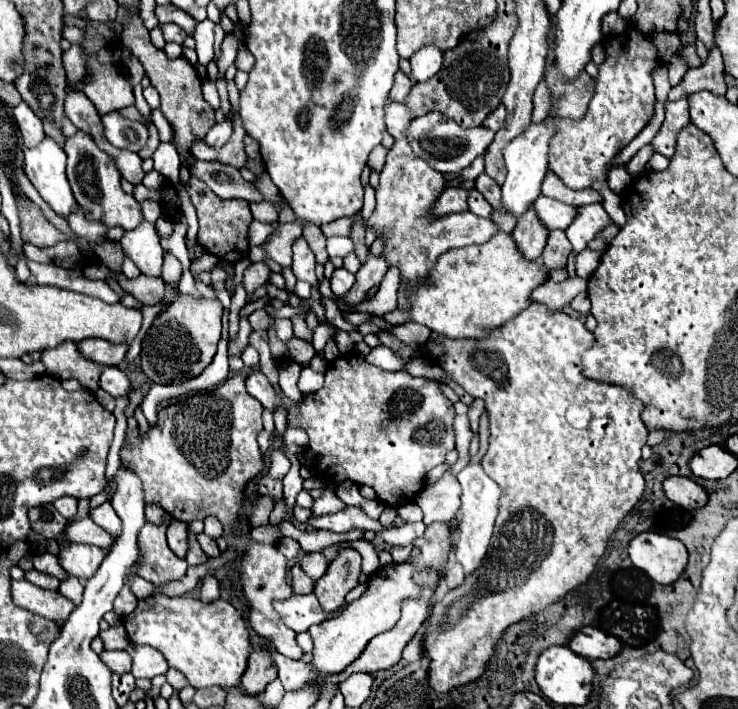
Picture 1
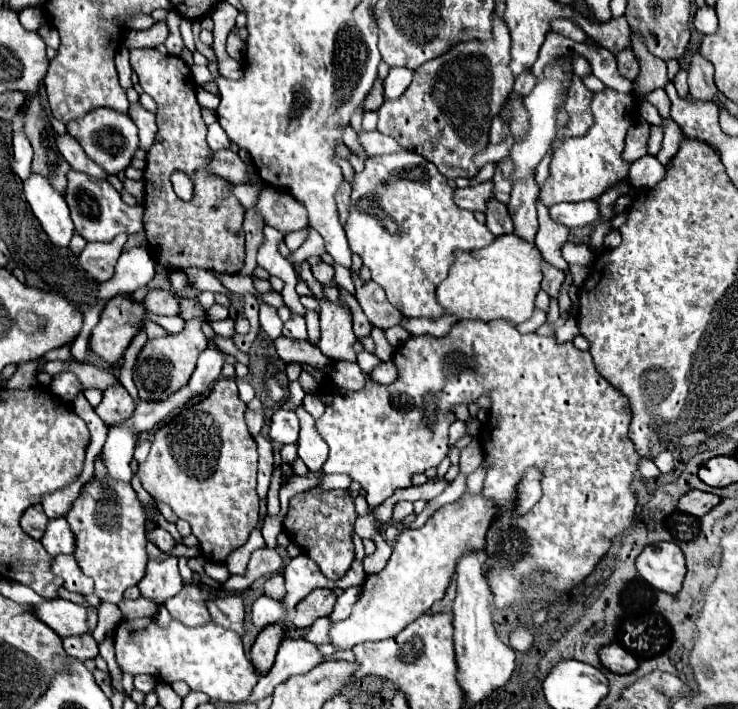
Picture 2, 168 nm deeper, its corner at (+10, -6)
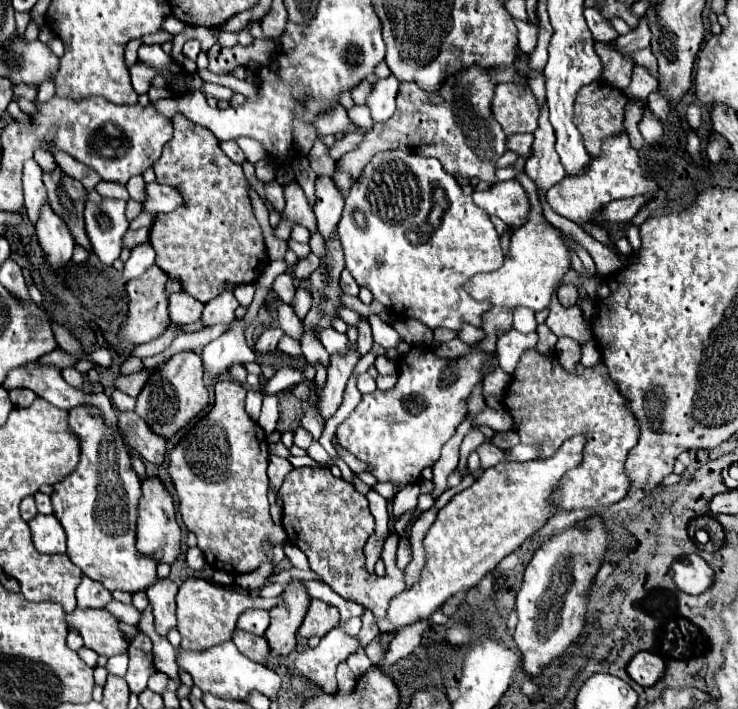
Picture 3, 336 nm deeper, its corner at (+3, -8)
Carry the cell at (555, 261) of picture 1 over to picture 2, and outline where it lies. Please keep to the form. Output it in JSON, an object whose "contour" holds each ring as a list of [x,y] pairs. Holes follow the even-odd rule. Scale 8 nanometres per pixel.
{"contour":[[[542,260],[542,274],[544,274],[544,280],[542,280],[542,290],[548,292],[550,296],[558,296],[558,290],[564,282],[564,272],[558,270],[556,266],[548,264],[546,260]]]}

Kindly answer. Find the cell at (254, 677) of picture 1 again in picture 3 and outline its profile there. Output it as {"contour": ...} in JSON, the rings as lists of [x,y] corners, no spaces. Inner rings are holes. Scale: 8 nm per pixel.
{"contour":[[[291,580],[281,598],[283,602],[269,610],[271,624],[265,632],[265,638],[269,640],[269,646],[275,654],[289,654],[291,650],[295,650],[297,628],[307,614],[311,598],[301,580]]]}

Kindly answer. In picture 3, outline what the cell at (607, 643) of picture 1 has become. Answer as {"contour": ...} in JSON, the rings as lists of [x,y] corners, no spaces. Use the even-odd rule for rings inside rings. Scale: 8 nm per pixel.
{"contour":[[[639,652],[629,664],[627,674],[641,686],[653,686],[665,674],[665,662],[653,652]]]}

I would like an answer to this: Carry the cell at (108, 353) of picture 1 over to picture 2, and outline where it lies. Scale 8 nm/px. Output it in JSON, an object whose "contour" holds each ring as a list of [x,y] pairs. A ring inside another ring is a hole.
{"contour":[[[126,294],[114,296],[102,310],[100,322],[88,340],[88,348],[108,364],[114,364],[122,358],[144,318],[146,310],[142,304],[132,302]]]}

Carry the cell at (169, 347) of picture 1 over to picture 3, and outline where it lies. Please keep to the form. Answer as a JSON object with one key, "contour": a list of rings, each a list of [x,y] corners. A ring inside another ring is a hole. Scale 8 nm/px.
{"contour":[[[181,352],[169,362],[159,366],[155,374],[147,380],[145,388],[137,396],[135,412],[163,438],[173,438],[181,428],[185,428],[205,406],[209,404],[207,388],[203,384],[201,358],[195,352]]]}

